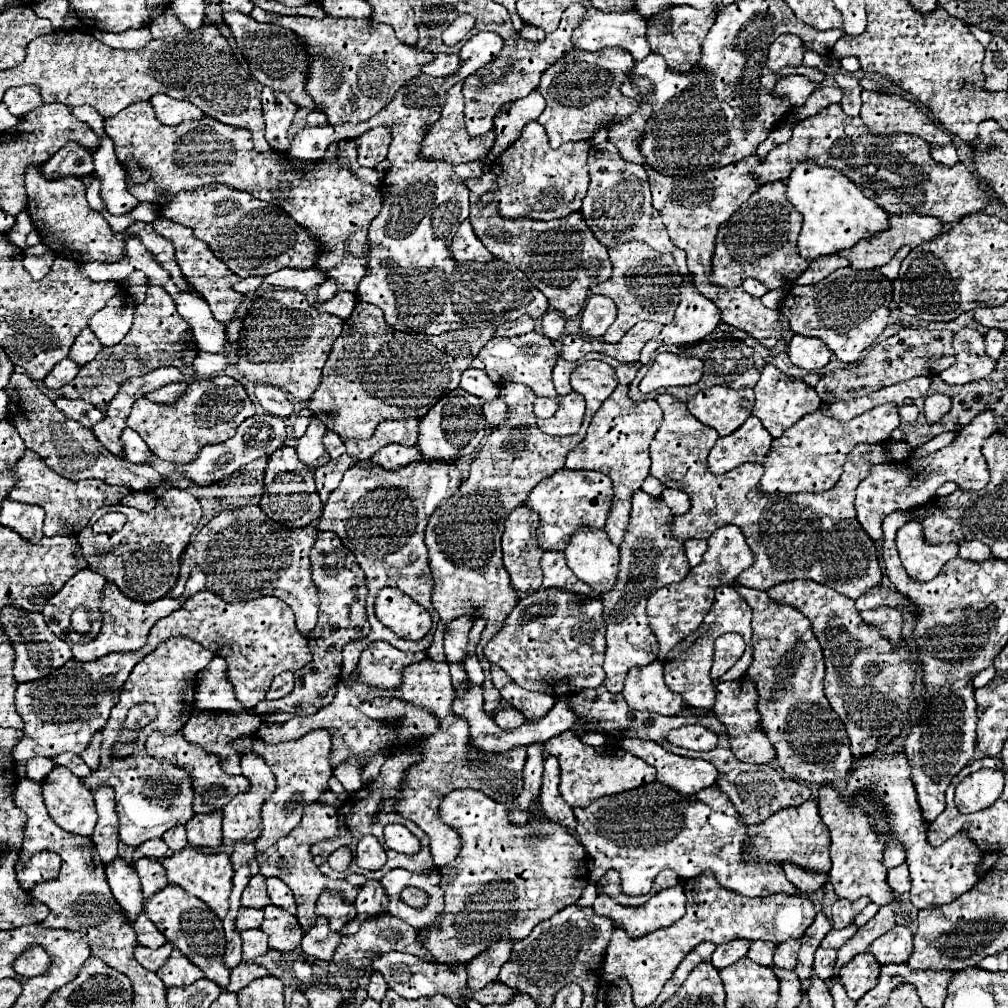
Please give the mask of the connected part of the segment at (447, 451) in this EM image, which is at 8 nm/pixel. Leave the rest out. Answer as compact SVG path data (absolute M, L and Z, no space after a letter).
M457 388L449 392L449 396L443 396L429 412L419 420L419 442L417 448L425 456L425 460L441 460L441 458L461 458L471 454L483 434L485 434L485 418L481 412L483 400L477 400L477 396L465 392L463 388Z

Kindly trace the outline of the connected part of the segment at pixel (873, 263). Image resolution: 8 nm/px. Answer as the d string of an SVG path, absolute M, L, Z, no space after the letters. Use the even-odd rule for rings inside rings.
M891 214L889 216L889 228L885 232L881 232L881 236L873 236L869 240L859 240L853 248L841 250L837 254L849 258L853 268L879 268L879 266L887 264L901 246L917 248L921 242L927 242L927 240L939 236L939 234L943 234L943 222L939 222L933 216L921 216L921 214L901 214L901 216L897 216L897 214Z

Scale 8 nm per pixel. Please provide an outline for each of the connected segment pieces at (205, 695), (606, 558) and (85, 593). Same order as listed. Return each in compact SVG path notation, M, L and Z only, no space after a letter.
M215 656L197 676L195 690L195 706L201 710L227 710L227 712L251 712L249 708L241 708L237 698L233 696L233 684L225 680L225 660Z
M579 528L565 550L573 574L603 596L613 588L619 572L619 548L605 536L605 530Z
M83 568L73 578L65 582L61 592L49 598L49 604L43 608L43 616L53 634L57 634L65 642L79 642L83 634L73 634L71 630L71 614L77 606L85 606L91 616L91 634L101 628L101 598L99 590L103 588L105 578L97 572Z

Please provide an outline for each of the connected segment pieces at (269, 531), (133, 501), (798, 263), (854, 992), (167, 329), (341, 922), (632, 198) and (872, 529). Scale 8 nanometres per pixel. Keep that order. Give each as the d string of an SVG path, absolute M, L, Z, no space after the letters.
M259 506L223 510L221 514L211 518L185 548L181 556L181 574L177 580L177 588L169 592L169 596L177 598L179 594L183 594L183 584L187 582L189 568L193 564L199 564L207 572L207 590L221 594L225 600L251 600L265 594L277 596L293 608L297 630L303 636L309 636L309 632L315 628L321 604L309 568L309 552L315 538L317 532L313 528L307 526L289 530L269 520Z
M135 492L135 494L125 496L125 498L121 500L121 504L125 504L125 506L133 506L133 508L139 508L139 510L143 510L143 512L153 510L155 502L157 502L155 496L147 494L147 492Z
M763 184L725 224L721 224L713 254L713 274L709 280L725 288L737 288L751 276L763 282L769 290L787 288L809 266L809 260L801 258L795 248L799 230L801 214L787 202L785 184Z
M871 952L857 954L851 964L845 964L839 970L839 980L843 982L849 998L859 1000L865 992L875 988L879 976L879 964Z
M149 286L147 298L143 304L135 306L133 326L125 336L125 344L117 344L113 348L103 348L103 356L91 360L81 366L75 380L61 388L65 398L81 398L97 408L107 408L111 398L117 394L119 386L133 378L143 376L159 366L177 366L185 376L193 376L191 362L197 356L197 344L193 342L193 334L189 332L189 324L177 316L177 308L173 298L161 286Z
M329 890L319 896L315 912L319 916L329 918L331 928L343 928L349 920L353 920L357 916L357 910L353 904L343 902L337 892L329 892Z
M609 140L591 146L589 152L589 190L581 206L587 226L603 246L613 246L627 240L641 240L659 252L679 254L681 250L669 240L667 228L661 222L659 212L651 204L651 192L647 182L647 170L643 164L627 162Z
M985 410L975 420L971 420L971 424L965 424L965 428L957 432L957 440L953 440L953 444L947 444L939 452L921 458L911 456L901 462L885 462L873 466L869 470L869 476L857 486L857 498L855 498L857 520L861 522L863 530L873 540L879 540L883 536L881 522L885 516L889 516L895 510L907 510L925 504L935 496L937 488L949 480L957 482L959 488L963 490L981 490L983 486L987 486L989 468L981 454L981 446L995 432L997 432L995 414L991 410Z

